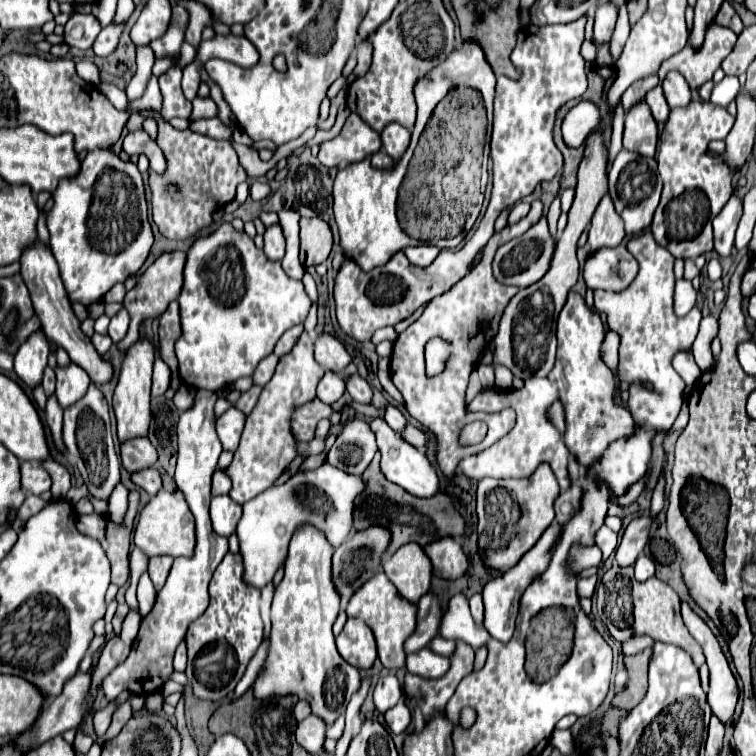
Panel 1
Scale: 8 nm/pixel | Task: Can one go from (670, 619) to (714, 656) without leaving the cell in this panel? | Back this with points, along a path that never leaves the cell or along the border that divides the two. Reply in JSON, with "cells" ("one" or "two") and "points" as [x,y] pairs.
{"cells":"two","points":[[681,602],[681,618],[683,618],[689,634],[700,644],[701,650],[704,652],[706,665]]}

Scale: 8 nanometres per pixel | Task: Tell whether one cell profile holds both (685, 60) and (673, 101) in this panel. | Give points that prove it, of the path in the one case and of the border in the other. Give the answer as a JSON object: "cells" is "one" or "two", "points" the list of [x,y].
{"cells":"two","points":[[661,80],[664,80],[670,71],[677,71],[684,76],[691,90]]}

